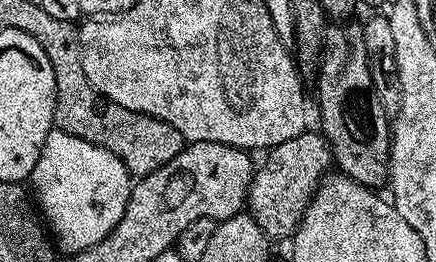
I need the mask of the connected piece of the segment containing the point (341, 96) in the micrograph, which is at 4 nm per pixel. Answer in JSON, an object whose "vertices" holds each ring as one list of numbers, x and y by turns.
{"vertices":[[328,24,325,44,317,70,319,81,319,121,321,132,331,144,338,172,368,189,378,190,389,181,392,122,373,87,369,59,365,51,362,24]]}

